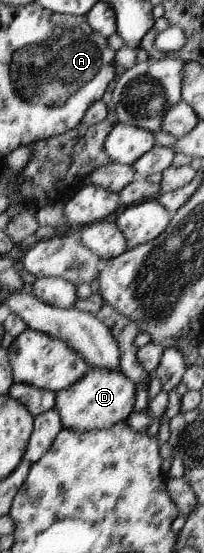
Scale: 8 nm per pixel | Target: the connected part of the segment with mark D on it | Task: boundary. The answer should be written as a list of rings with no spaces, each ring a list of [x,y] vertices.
[[[97,367],[89,370],[68,386],[68,389],[56,392],[55,410],[60,416],[62,425],[66,429],[83,431],[110,429],[113,425],[126,422],[126,425],[136,431],[144,433],[150,427],[151,415],[149,412],[134,412],[136,399],[135,383],[132,383],[121,371],[108,371]]]

